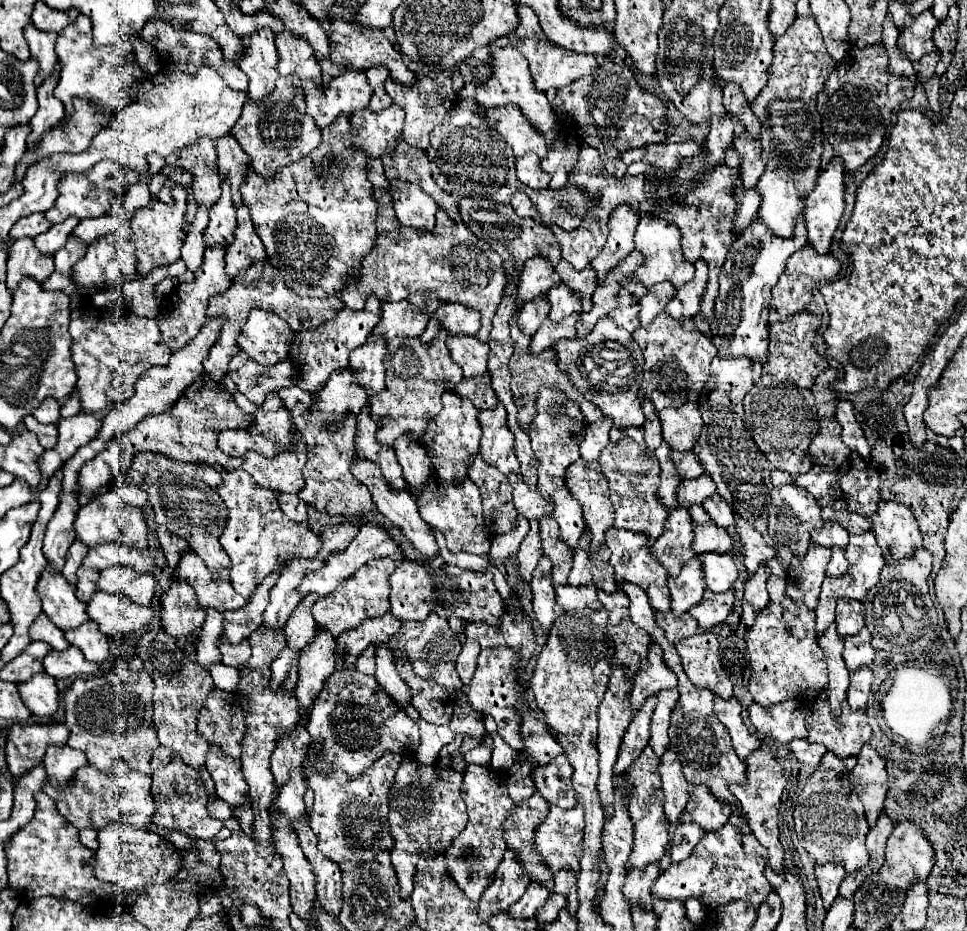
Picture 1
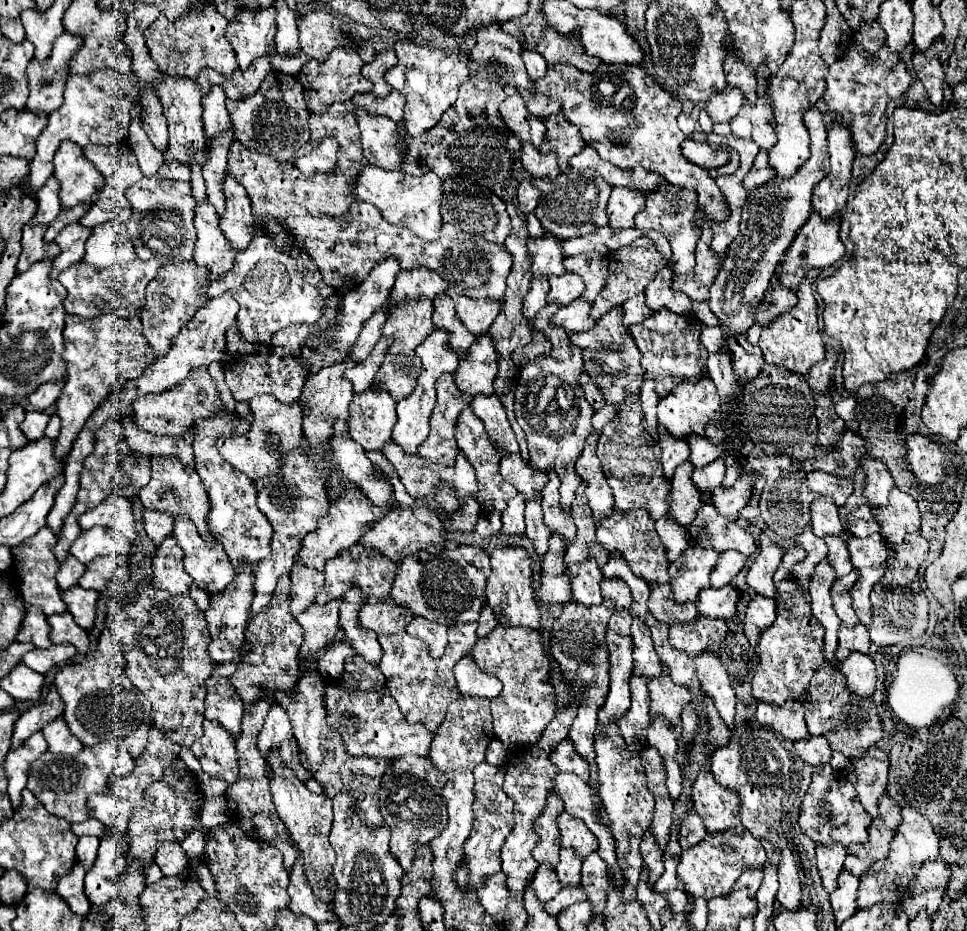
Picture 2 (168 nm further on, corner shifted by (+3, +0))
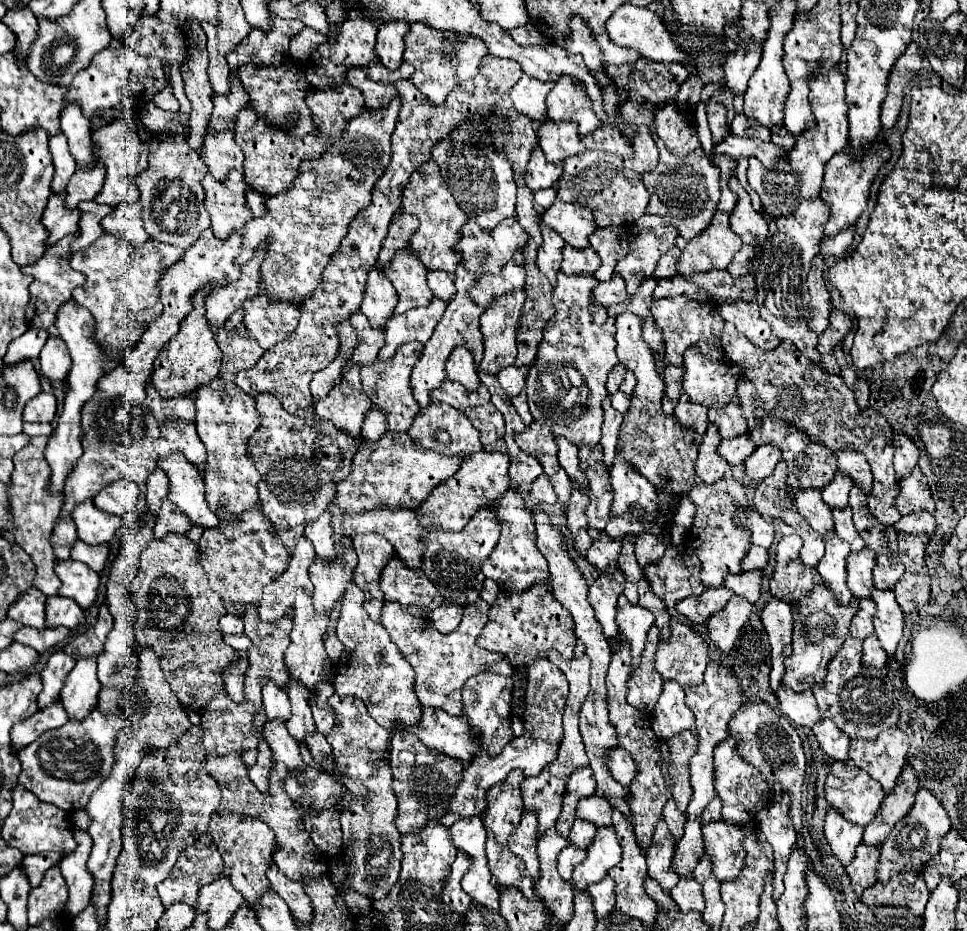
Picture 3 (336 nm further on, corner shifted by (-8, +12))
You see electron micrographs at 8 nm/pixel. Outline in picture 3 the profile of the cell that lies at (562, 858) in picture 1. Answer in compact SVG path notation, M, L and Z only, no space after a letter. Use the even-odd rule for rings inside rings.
M592 795L592 797L584 797L578 803L576 809L576 817L594 823L596 827L610 827L612 825L612 807L608 805L608 799L600 797L600 795Z

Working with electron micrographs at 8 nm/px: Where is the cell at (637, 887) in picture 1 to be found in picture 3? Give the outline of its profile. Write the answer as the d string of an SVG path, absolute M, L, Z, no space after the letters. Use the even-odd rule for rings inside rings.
M668 799L668 803L664 805L662 819L664 819L664 823L668 825L672 837L674 837L676 841L680 841L680 835L682 835L682 831L684 831L684 821L686 821L686 817L684 817L684 813L680 813L680 811L676 809L676 805L674 805L672 799Z

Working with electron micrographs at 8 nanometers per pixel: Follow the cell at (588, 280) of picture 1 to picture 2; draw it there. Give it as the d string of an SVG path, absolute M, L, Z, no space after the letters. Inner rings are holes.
M581 253L573 257L565 257L567 271L573 271L583 277L585 291L583 297L595 301L597 293L603 289L605 279L609 275L609 257L601 253Z

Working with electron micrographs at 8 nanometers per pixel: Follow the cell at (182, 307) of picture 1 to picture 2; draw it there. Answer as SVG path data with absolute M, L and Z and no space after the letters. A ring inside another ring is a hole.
M211 203L195 205L195 229L197 229L197 245L195 245L195 263L209 269L209 279L221 279L229 267L233 267L233 247L225 239L219 229L219 213Z

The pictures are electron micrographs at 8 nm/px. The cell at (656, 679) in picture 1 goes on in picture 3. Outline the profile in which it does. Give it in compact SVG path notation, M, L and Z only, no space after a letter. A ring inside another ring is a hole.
M642 579L640 585L638 585L638 593L640 593L640 605L646 607L648 611L654 613L656 617L656 625L660 629L660 641L668 639L670 635L670 625L668 625L668 611L666 611L666 605L660 601L658 595L654 595L654 591L650 591L648 583Z

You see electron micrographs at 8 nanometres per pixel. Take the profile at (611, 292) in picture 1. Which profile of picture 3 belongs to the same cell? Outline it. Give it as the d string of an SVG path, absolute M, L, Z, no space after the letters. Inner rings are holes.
M644 213L638 221L634 221L630 225L630 233L628 233L628 241L630 241L630 251L624 259L620 259L620 263L616 265L616 273L624 279L626 283L626 293L632 295L636 291L636 287L642 283L642 279L648 279L652 277L654 273L654 267L658 263L658 259L674 247L674 239L678 237L678 231L676 227L666 219L666 217L658 217L658 215L650 215L650 213Z

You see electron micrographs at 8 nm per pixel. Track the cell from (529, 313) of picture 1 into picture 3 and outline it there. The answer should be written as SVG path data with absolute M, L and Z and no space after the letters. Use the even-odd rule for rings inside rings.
M542 225L542 247L538 249L538 259L536 265L538 269L548 277L550 285L556 287L556 275L562 263L562 249L564 249L564 241L560 239L560 235L556 235L552 229Z

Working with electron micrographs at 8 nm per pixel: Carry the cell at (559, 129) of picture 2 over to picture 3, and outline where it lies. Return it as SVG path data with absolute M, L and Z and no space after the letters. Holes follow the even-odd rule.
M560 79L548 93L548 117L554 123L576 121L578 135L590 135L600 127L600 121L592 113L584 89L572 79Z

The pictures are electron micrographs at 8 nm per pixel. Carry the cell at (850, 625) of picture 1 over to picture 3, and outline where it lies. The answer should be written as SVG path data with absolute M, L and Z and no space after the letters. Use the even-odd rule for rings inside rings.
M862 549L860 553L848 555L848 589L854 599L870 599L872 589L872 569L876 565L876 555L872 549Z

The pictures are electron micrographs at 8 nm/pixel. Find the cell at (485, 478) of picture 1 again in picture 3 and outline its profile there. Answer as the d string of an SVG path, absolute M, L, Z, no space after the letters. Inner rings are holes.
M444 381L442 387L432 391L434 401L448 403L456 411L464 413L470 423L480 431L484 451L506 451L504 443L504 417L494 407L488 389L482 385L476 391L466 391L462 385Z

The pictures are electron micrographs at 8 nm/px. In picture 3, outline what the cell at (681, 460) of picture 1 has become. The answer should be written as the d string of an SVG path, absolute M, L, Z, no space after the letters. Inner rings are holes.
M732 399L722 411L710 409L708 421L718 427L718 433L720 433L722 439L734 439L736 435L746 433L746 419L742 417L738 399Z

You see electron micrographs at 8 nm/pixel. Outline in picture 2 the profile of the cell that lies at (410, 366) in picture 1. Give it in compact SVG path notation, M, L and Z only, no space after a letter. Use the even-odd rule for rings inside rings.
M409 299L403 303L393 303L393 311L389 313L385 327L381 329L385 337L393 339L393 345L389 347L383 365L375 375L375 387L385 387L385 391L389 391L389 395L393 395L395 401L403 399L405 395L411 395L417 383L421 359L417 359L415 347L417 341L423 341L429 335L429 331L433 331L431 313L433 313L433 303L429 299Z

